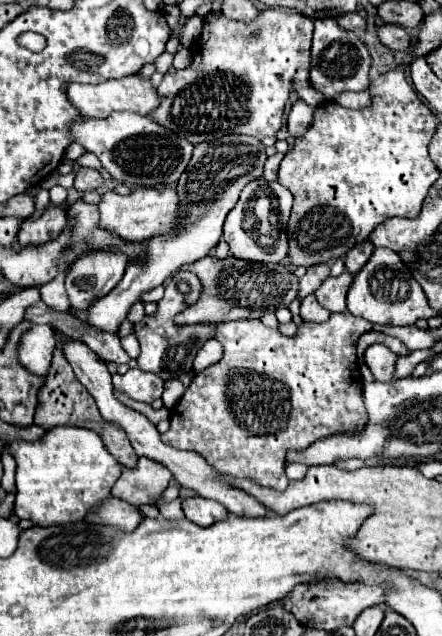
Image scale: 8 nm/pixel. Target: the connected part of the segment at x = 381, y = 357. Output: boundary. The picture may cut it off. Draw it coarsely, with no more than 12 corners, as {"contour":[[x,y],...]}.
{"contour":[[372,344],[364,362],[378,382],[390,382],[396,354]]}

